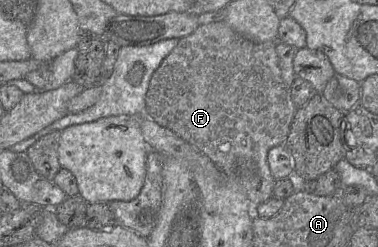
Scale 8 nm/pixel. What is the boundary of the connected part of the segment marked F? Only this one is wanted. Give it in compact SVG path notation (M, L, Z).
M225 21L199 25L165 57L153 73L145 98L145 113L206 155L242 188L253 208L273 196L275 178L267 161L268 151L284 145L297 107L284 83L275 42L258 43L234 31Z

